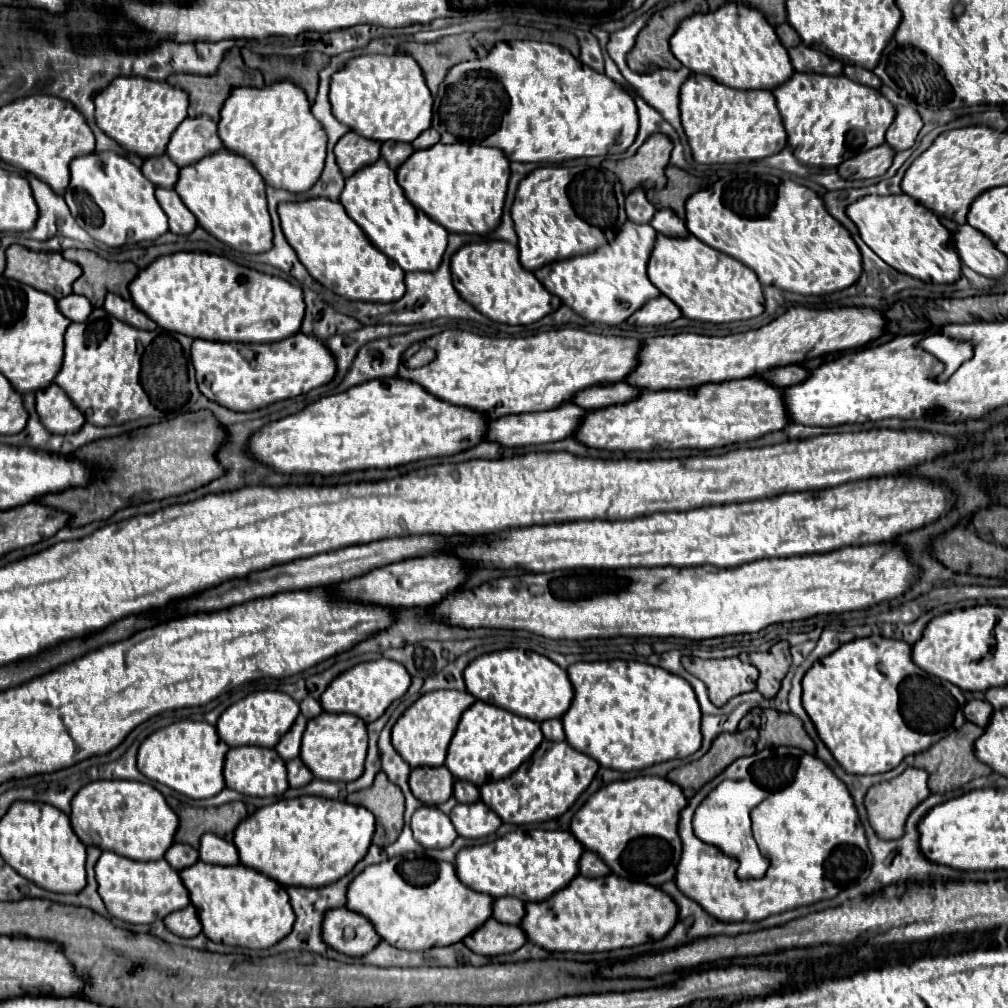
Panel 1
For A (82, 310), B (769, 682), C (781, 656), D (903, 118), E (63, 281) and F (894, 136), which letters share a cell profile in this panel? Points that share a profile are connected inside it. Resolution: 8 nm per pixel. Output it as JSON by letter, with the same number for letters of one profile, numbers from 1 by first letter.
{"A":1,"B":2,"C":2,"D":3,"E":4,"F":3}

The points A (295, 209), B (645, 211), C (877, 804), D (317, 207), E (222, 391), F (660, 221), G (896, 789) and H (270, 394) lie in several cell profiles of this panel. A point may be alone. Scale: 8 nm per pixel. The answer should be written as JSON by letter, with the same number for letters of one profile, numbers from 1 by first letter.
{"A":1,"B":2,"C":3,"D":1,"E":4,"F":5,"G":3,"H":4}

